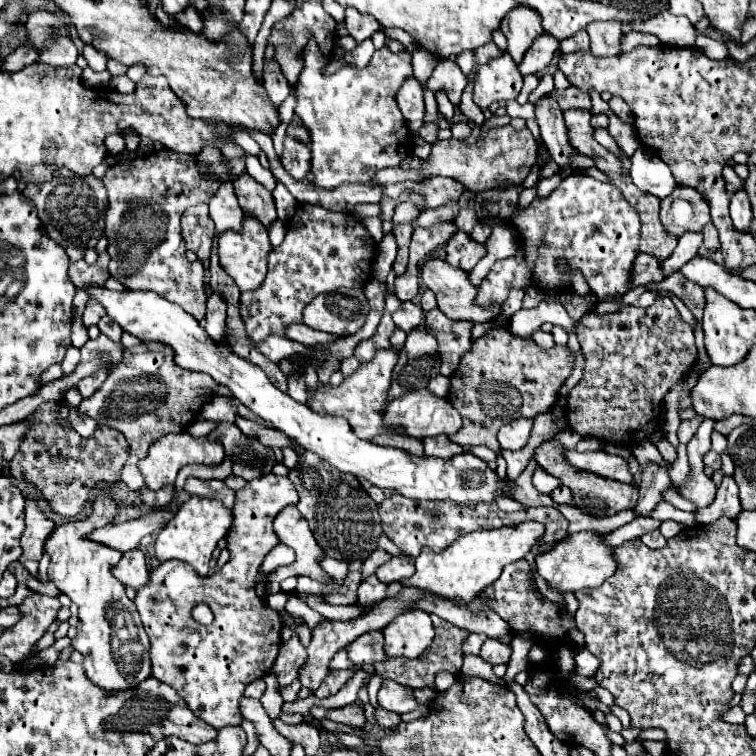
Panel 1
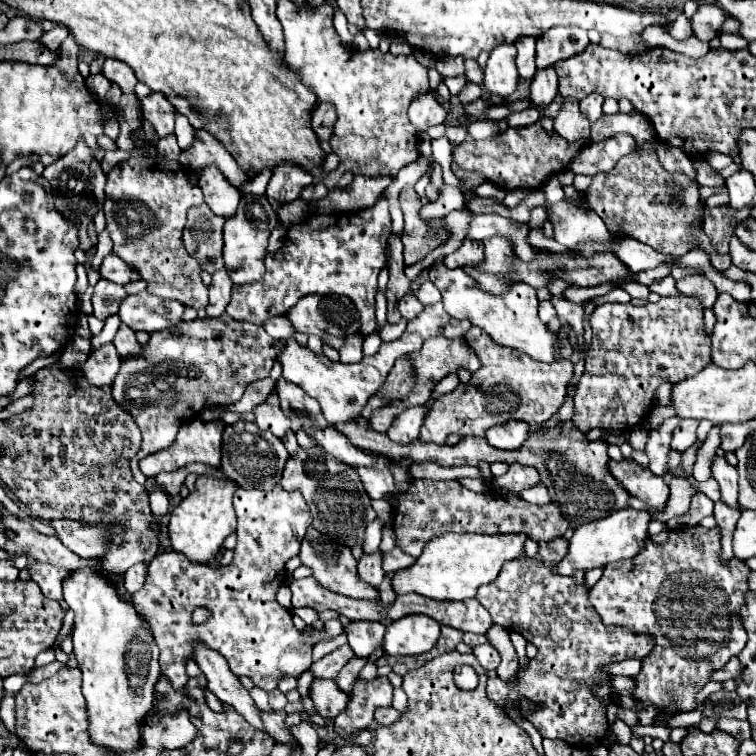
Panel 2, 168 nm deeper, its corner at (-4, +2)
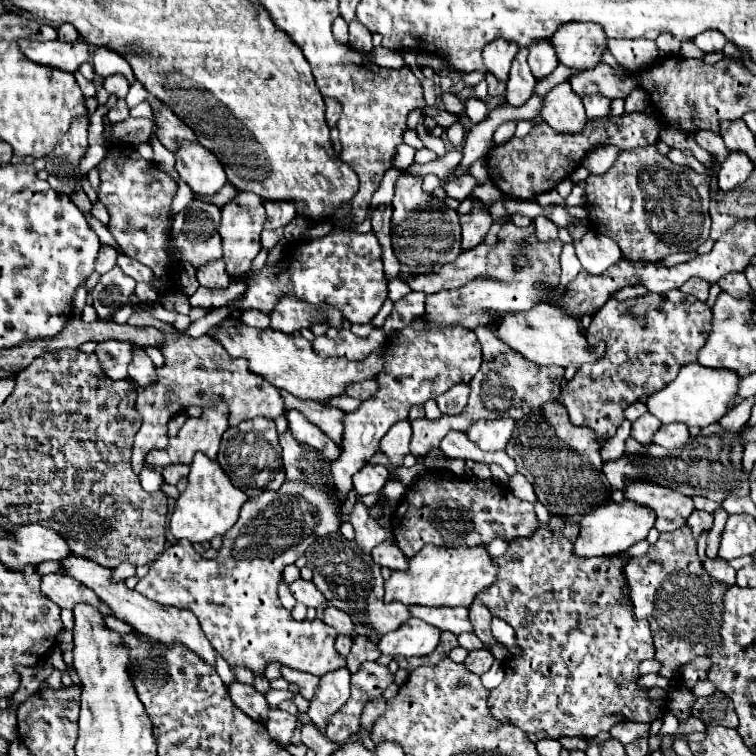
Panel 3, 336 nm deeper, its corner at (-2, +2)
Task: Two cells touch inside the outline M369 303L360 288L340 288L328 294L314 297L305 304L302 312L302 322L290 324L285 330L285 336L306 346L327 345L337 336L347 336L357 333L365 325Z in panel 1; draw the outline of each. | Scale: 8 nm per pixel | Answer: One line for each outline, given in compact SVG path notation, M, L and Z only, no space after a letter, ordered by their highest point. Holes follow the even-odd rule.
M340 288L305 304L302 323L335 336L357 333L365 325L369 303L360 288Z
M302 322L290 324L289 328L285 330L285 336L306 346L327 345L328 342L337 338L335 335L308 328Z

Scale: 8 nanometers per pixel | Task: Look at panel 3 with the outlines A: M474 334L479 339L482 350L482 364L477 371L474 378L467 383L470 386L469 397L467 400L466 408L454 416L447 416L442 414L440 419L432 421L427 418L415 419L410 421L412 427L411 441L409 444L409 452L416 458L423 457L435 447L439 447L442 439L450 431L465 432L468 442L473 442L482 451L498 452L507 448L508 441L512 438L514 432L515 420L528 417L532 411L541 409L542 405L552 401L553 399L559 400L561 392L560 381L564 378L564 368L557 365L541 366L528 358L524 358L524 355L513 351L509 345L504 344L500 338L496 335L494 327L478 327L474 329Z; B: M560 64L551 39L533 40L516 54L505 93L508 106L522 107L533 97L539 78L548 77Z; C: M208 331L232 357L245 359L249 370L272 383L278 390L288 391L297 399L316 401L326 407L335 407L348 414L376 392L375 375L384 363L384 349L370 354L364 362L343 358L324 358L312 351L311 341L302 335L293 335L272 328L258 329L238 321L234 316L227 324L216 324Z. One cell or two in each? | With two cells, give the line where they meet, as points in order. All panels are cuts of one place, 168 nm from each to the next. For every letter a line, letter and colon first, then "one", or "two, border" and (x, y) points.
A: two, border (515, 419), (507, 416), (490, 419), (479, 418), (465, 432)
B: two, border (527, 47), (526, 61), (531, 73), (537, 79)
C: two, border (374, 378), (350, 381), (339, 394), (322, 403)

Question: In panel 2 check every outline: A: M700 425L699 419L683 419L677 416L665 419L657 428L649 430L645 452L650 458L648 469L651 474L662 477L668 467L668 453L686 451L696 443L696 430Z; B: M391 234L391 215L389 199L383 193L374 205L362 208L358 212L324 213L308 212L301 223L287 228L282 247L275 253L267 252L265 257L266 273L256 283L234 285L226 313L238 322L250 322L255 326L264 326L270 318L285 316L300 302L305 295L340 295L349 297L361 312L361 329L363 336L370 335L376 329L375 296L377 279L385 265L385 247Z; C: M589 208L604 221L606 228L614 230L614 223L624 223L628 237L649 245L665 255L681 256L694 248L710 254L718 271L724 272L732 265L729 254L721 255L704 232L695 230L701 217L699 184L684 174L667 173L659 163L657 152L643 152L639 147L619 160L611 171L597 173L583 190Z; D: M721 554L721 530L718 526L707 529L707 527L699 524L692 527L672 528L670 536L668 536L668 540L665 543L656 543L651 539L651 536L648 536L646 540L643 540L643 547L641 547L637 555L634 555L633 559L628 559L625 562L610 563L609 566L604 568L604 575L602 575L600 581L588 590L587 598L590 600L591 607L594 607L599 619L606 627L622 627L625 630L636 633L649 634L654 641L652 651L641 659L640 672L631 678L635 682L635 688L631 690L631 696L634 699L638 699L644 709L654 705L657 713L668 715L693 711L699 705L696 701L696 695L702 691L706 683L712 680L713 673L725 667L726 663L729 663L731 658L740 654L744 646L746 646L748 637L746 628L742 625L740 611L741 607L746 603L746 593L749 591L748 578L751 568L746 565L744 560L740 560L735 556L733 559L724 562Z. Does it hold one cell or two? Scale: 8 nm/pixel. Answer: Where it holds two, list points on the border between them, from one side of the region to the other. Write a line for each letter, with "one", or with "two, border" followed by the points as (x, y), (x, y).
A: two, border (682, 418), (671, 434), (669, 445), (672, 450)
B: one
C: one
D: one

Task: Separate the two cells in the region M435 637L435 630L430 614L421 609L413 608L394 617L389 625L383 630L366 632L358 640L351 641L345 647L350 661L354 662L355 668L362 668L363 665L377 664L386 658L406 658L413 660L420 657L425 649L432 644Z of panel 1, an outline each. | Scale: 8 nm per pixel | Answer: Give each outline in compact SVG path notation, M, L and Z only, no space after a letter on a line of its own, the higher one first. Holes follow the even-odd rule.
M413 608L394 617L383 629L383 636L387 658L413 660L432 644L435 630L430 614Z
M383 630L366 632L358 640L351 641L345 647L350 661L354 662L355 668L362 668L363 665L377 664L387 658L384 646Z

